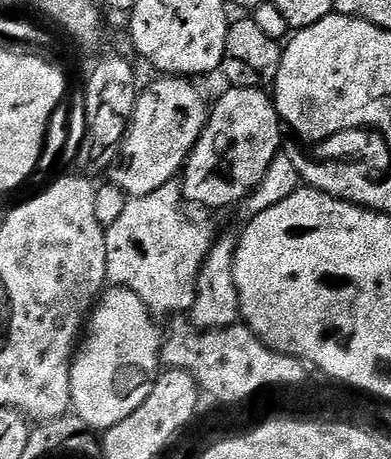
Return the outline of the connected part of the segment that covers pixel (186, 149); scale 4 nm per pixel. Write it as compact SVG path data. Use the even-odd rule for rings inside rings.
M163 75L138 93L134 112L130 115L122 147L109 173L109 183L120 186L127 197L147 196L152 190L171 183L186 166L190 151L206 128L208 100L202 97L197 83L181 76Z

